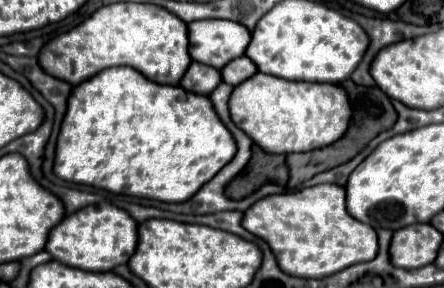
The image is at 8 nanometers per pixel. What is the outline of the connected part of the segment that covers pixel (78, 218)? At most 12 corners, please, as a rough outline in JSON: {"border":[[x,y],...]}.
{"border":[[103,202],[65,216],[47,252],[109,272],[137,250],[137,222]]}

